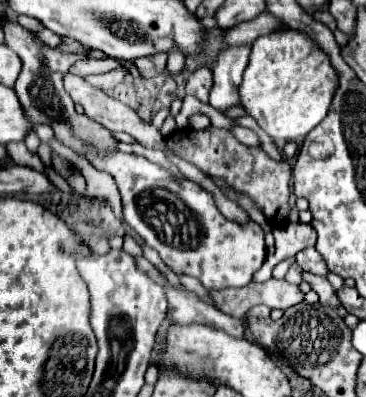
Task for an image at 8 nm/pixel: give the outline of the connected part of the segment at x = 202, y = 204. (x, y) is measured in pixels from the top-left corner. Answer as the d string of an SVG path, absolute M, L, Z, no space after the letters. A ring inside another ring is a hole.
M90 152L88 160L96 168L114 174L122 194L126 222L160 254L170 270L194 276L210 290L242 288L252 282L252 274L266 258L264 230L260 224L254 220L238 224L224 218L208 190L188 178L176 180L166 168L160 168L142 156L116 152L116 156L104 158Z

